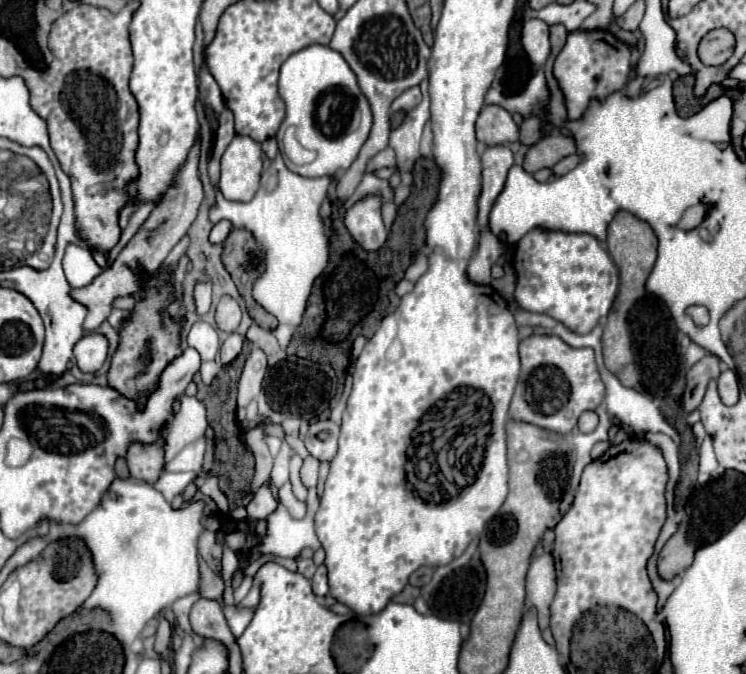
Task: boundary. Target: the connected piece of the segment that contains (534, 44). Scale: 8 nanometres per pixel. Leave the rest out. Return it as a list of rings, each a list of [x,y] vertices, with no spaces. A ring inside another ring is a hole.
[[[526,20],[522,28],[522,46],[532,64],[544,66],[550,56],[550,32],[548,24],[540,20]]]

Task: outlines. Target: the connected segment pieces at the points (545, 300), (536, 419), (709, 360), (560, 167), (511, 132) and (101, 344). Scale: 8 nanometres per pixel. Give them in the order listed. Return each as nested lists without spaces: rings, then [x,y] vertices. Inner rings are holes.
[[[534,228],[524,238],[520,238],[520,242],[516,242],[514,270],[518,276],[516,280],[518,304],[528,312],[548,314],[578,334],[588,334],[598,324],[602,316],[600,308],[606,300],[608,300],[608,312],[610,312],[612,302],[618,292],[618,270],[614,262],[610,260],[608,252],[590,234],[572,234],[572,232],[562,232],[562,230]]]
[[[532,334],[520,342],[522,370],[510,404],[510,418],[528,422],[558,434],[570,434],[578,418],[586,410],[596,410],[604,400],[604,384],[600,380],[594,350],[572,348],[552,334]]]
[[[706,354],[700,362],[696,362],[696,364],[688,370],[686,390],[684,390],[684,396],[682,396],[682,404],[684,404],[686,414],[688,414],[688,412],[694,412],[694,410],[700,406],[708,382],[710,382],[712,378],[718,378],[720,372],[722,372],[722,370],[720,370],[720,358],[714,356],[714,354]]]
[[[570,154],[570,156],[562,158],[558,164],[554,164],[552,172],[554,172],[556,176],[562,176],[562,174],[566,174],[568,170],[576,168],[576,166],[578,166],[578,162],[580,162],[580,154]]]
[[[484,106],[476,122],[478,140],[486,146],[508,144],[518,140],[518,126],[512,120],[512,114],[500,106]]]
[[[96,332],[84,334],[84,338],[78,340],[78,344],[74,346],[76,364],[86,374],[88,372],[94,374],[96,370],[100,370],[106,356],[108,356],[108,342],[104,336],[100,336]]]

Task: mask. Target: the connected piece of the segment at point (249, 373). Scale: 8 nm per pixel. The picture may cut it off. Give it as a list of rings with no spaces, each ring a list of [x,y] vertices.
[[[252,350],[246,370],[238,382],[238,406],[246,408],[262,390],[262,374],[264,374],[264,360],[260,350]]]

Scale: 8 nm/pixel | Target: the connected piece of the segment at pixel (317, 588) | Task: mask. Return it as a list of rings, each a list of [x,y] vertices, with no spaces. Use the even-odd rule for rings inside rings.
[[[318,566],[314,578],[312,578],[312,590],[316,596],[326,596],[328,594],[328,578],[326,578],[326,568]]]

